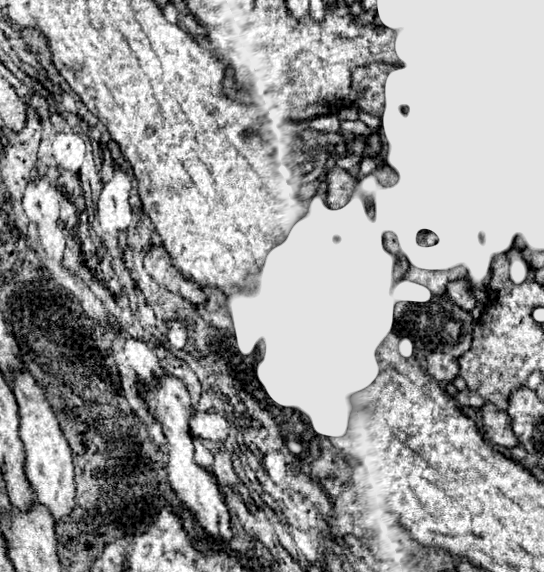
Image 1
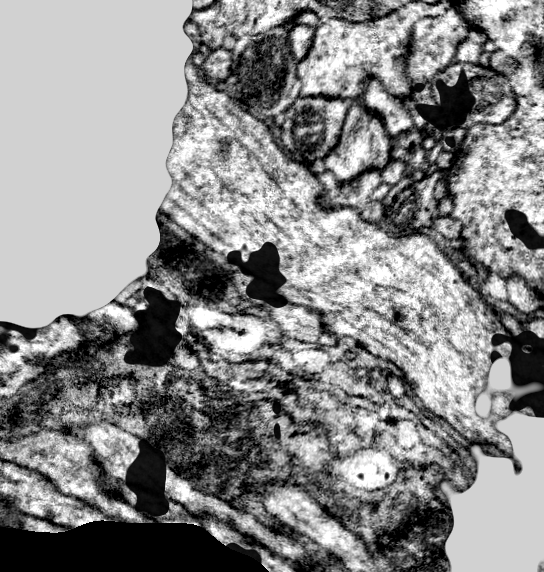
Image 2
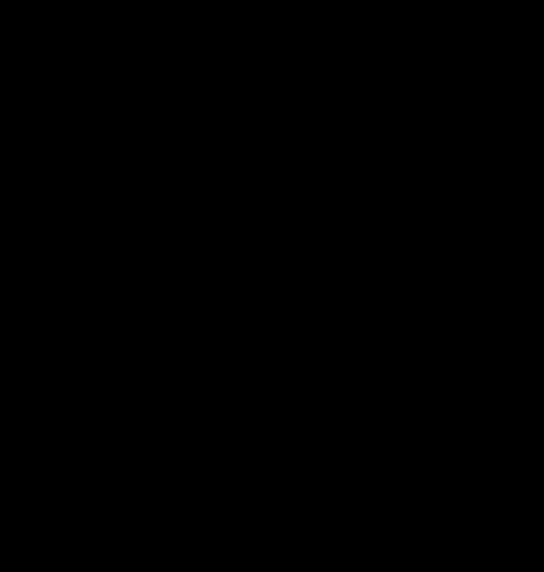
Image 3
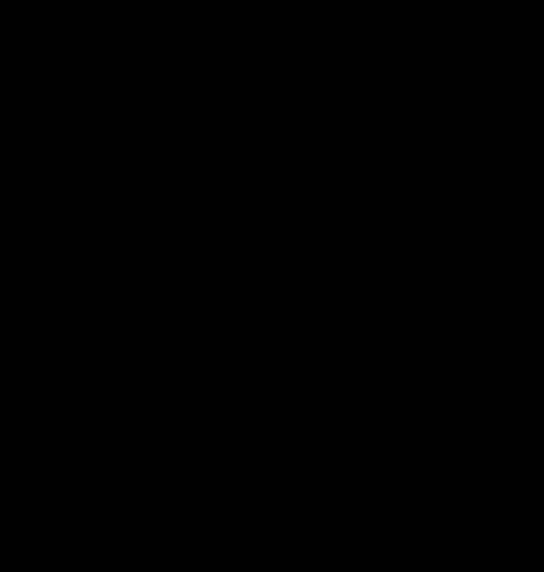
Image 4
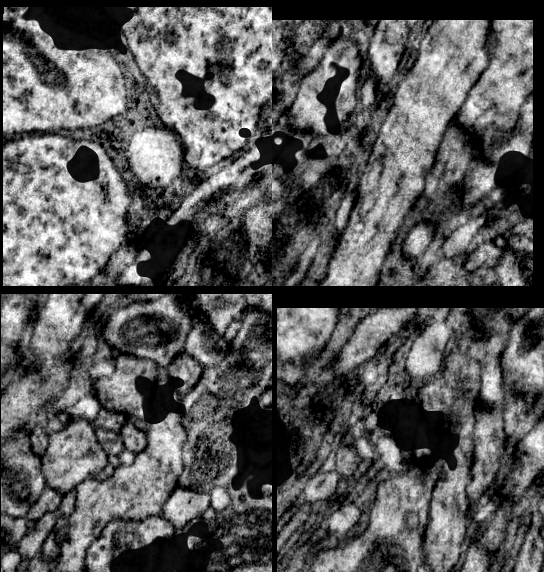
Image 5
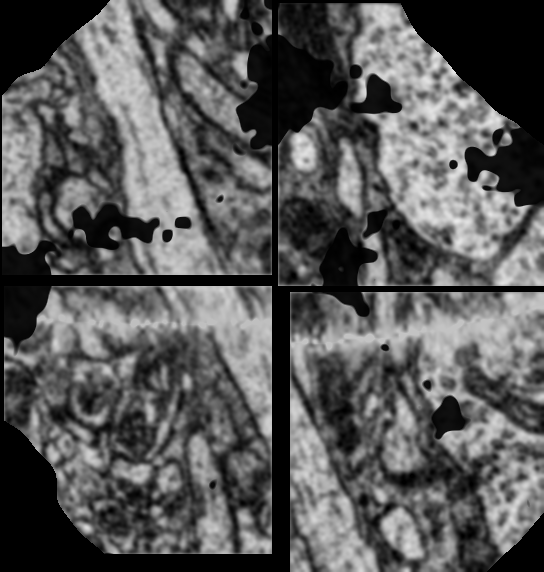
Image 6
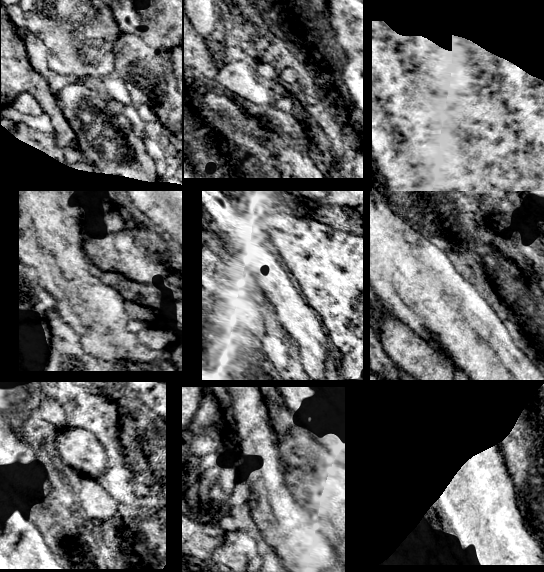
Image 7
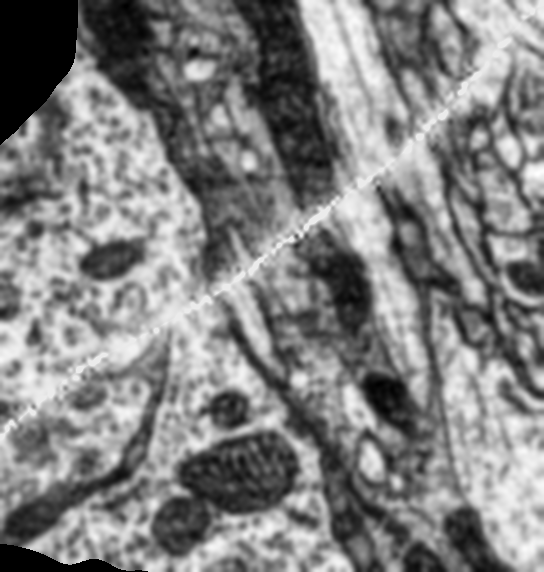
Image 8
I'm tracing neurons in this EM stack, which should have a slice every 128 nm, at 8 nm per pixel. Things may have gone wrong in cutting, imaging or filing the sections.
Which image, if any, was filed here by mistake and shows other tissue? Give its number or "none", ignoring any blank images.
none

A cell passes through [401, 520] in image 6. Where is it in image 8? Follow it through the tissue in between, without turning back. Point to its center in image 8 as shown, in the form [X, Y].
[372, 465]

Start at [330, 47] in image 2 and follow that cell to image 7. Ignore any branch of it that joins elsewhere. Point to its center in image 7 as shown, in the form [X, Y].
[46, 235]

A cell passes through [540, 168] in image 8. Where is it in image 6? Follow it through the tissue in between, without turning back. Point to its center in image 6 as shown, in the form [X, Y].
[98, 386]

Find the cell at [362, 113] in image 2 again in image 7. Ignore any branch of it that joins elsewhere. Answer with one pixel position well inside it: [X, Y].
[167, 15]

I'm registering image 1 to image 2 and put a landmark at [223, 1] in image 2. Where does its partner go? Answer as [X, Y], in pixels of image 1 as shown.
[518, 368]

